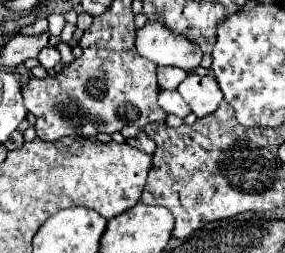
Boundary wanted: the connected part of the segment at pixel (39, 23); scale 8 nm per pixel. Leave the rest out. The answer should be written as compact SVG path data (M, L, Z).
M38 18L34 23L21 28L20 33L24 35L41 35L48 31L48 21L46 18Z

